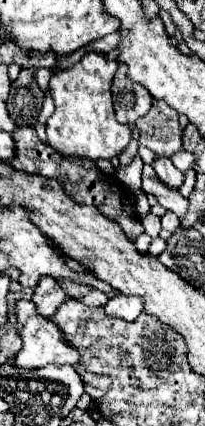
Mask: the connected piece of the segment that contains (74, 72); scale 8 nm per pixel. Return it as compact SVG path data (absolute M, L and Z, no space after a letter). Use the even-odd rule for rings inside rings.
M88 53L66 71L58 71L50 79L50 93L56 103L54 115L46 123L48 145L64 157L82 157L90 161L118 157L132 139L132 129L120 125L112 107L112 79L118 61L110 61L104 53Z

